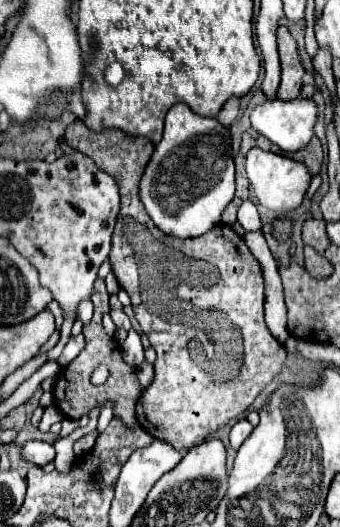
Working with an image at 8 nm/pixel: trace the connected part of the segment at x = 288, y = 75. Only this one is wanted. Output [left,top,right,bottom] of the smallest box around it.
[276,26,304,100]

